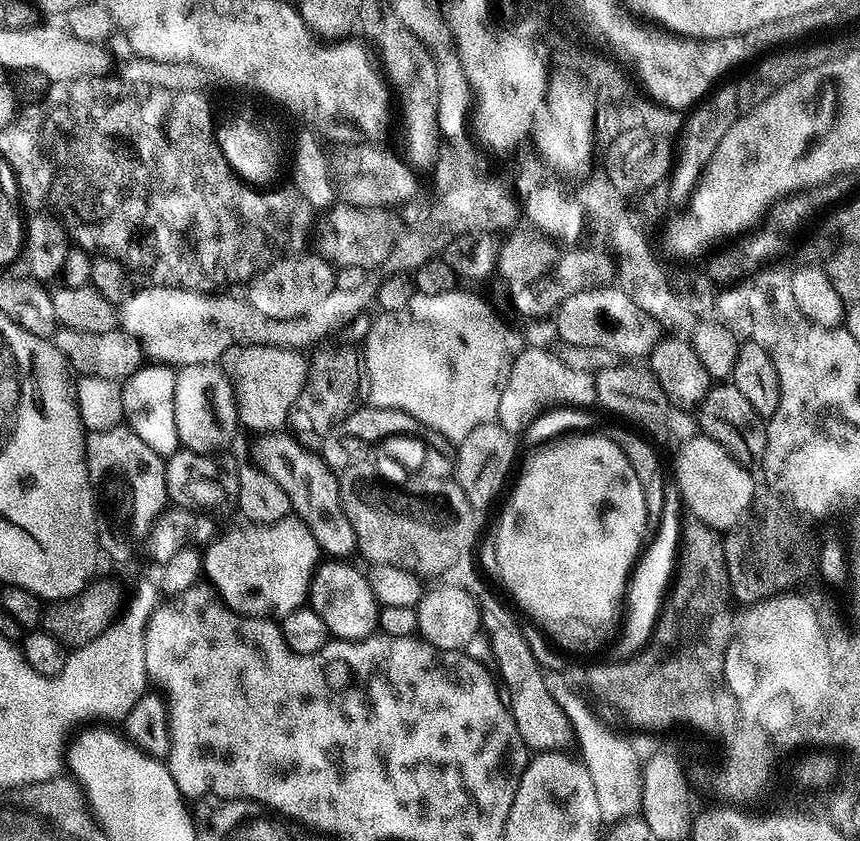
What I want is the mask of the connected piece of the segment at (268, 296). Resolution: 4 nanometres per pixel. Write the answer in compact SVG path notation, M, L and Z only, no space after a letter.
M319 254L308 255L275 260L256 273L246 284L248 304L260 314L274 319L298 318L307 312L313 312L317 303L336 289L336 268Z

